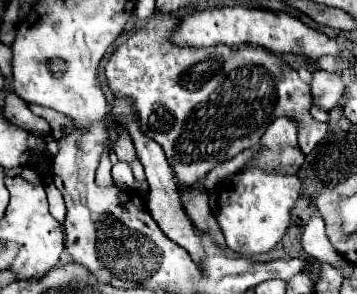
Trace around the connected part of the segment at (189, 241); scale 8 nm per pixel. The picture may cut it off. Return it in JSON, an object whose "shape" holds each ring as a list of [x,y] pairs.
{"shape":[[[114,99],[114,103],[112,103],[112,115],[118,117],[118,121],[122,121],[122,123],[126,125],[126,129],[130,131],[130,135],[132,135],[132,139],[134,139],[134,147],[136,147],[138,159],[140,159],[140,163],[142,163],[142,167],[144,167],[144,173],[146,173],[146,179],[148,179],[148,185],[150,185],[150,193],[148,193],[148,199],[146,199],[146,207],[148,207],[150,215],[154,217],[154,221],[158,223],[158,227],[162,229],[162,233],[166,233],[166,237],[170,237],[174,243],[178,243],[180,247],[184,247],[184,249],[190,253],[190,257],[192,257],[194,261],[198,261],[198,265],[200,265],[200,263],[206,259],[206,253],[204,253],[204,249],[202,249],[198,231],[194,229],[190,217],[186,217],[186,211],[182,211],[182,201],[180,201],[180,197],[178,197],[178,185],[176,185],[176,181],[174,181],[174,173],[172,173],[172,169],[170,169],[170,165],[168,165],[166,157],[164,157],[162,147],[154,145],[152,139],[148,139],[146,135],[140,133],[138,121],[136,121],[136,117],[130,113],[130,109],[132,109],[130,105],[132,105],[132,101],[128,101],[128,99]]]}

